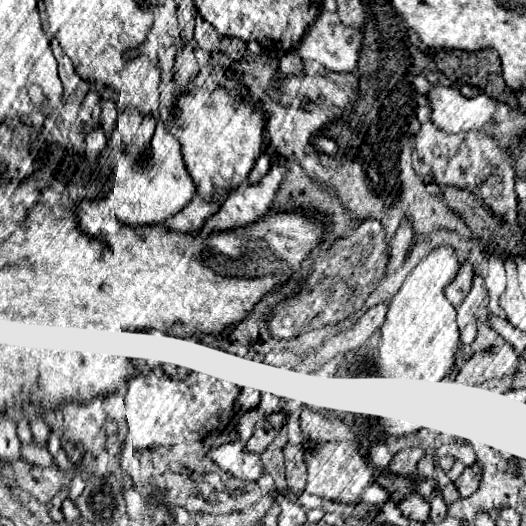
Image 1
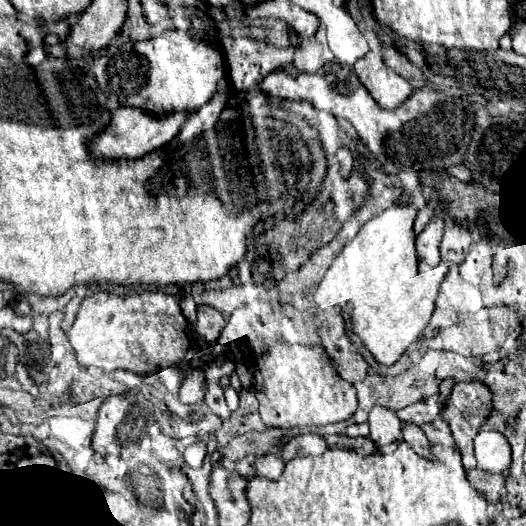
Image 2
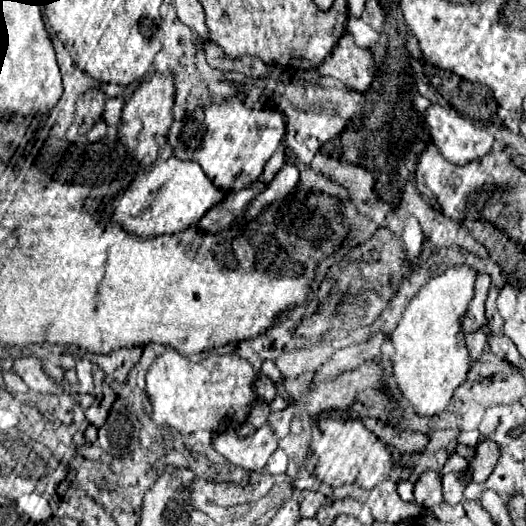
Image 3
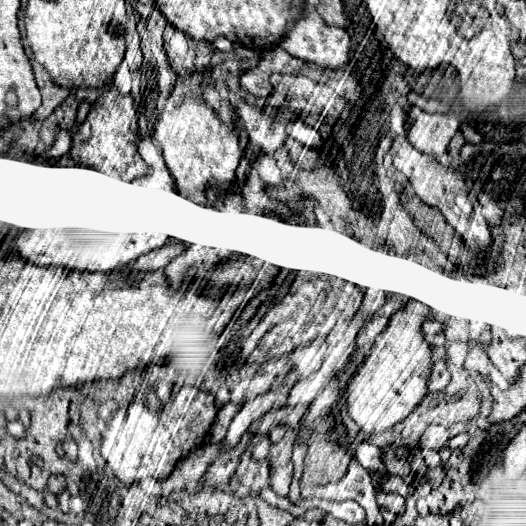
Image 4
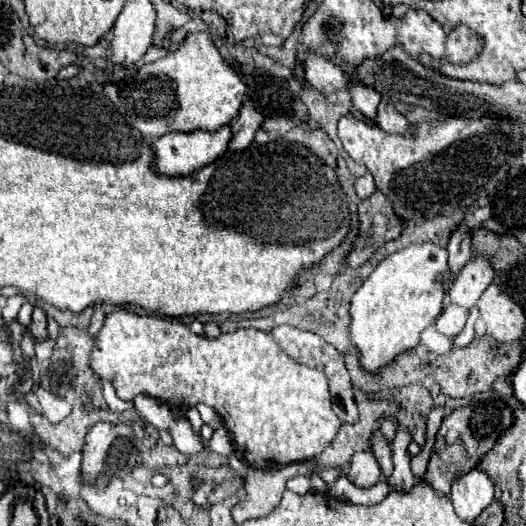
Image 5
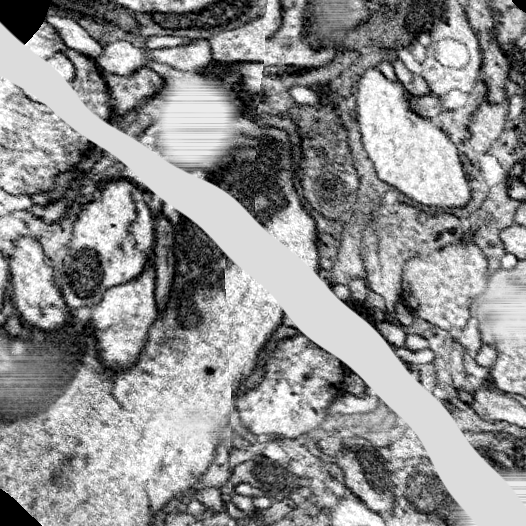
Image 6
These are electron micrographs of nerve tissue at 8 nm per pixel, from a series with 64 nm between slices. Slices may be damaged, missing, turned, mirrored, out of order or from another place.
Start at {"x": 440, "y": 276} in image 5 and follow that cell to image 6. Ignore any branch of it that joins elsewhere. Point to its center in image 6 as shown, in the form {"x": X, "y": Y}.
{"x": 412, "y": 155}

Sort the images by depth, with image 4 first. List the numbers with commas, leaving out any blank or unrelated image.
4, 1, 3, 6, 2, 5

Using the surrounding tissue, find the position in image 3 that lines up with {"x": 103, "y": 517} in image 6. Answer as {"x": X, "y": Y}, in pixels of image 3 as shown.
{"x": 4, "y": 290}

